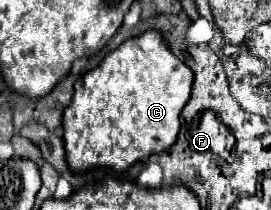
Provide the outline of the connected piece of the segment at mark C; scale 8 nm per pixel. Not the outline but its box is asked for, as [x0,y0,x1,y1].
[64,32,192,172]

